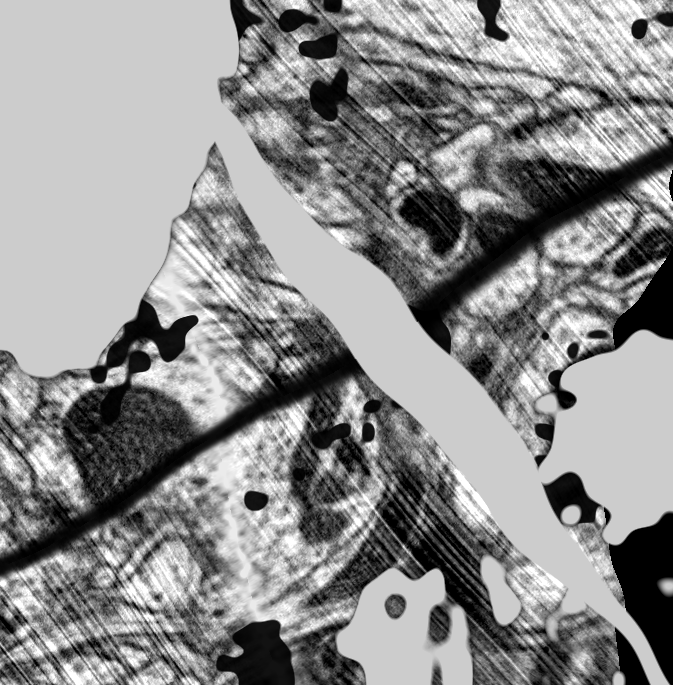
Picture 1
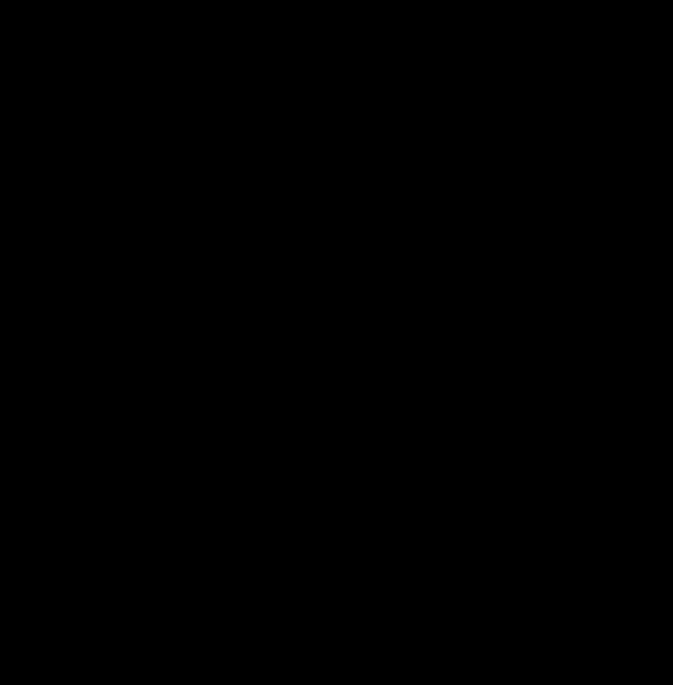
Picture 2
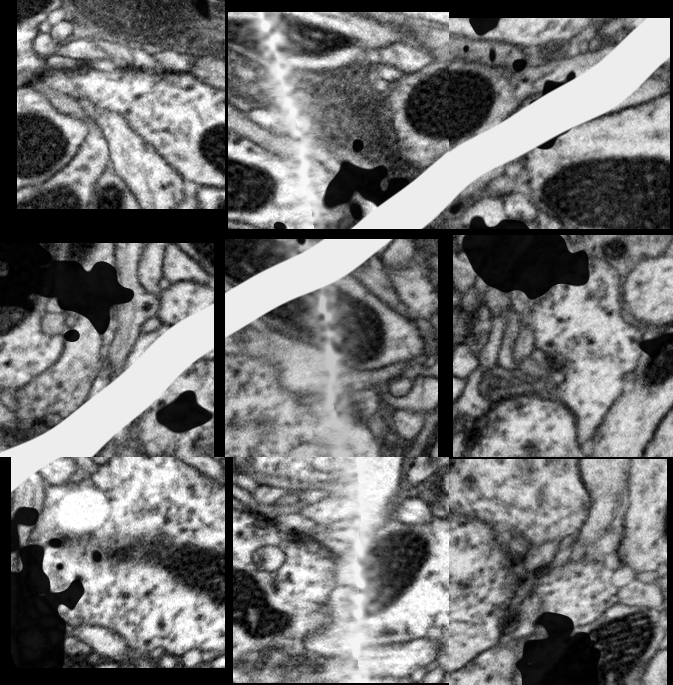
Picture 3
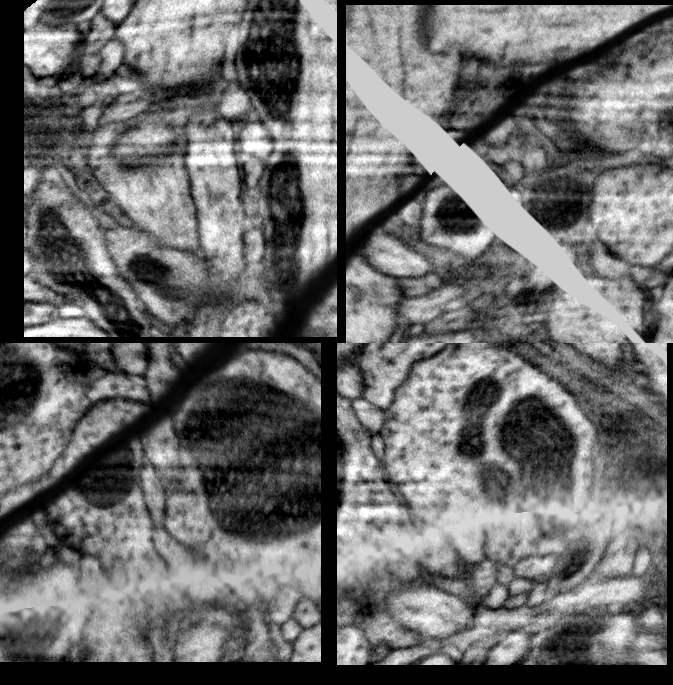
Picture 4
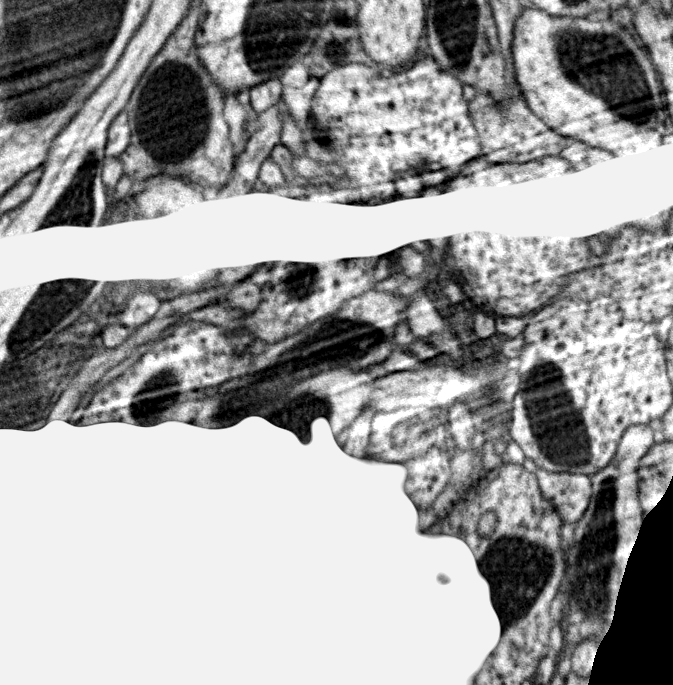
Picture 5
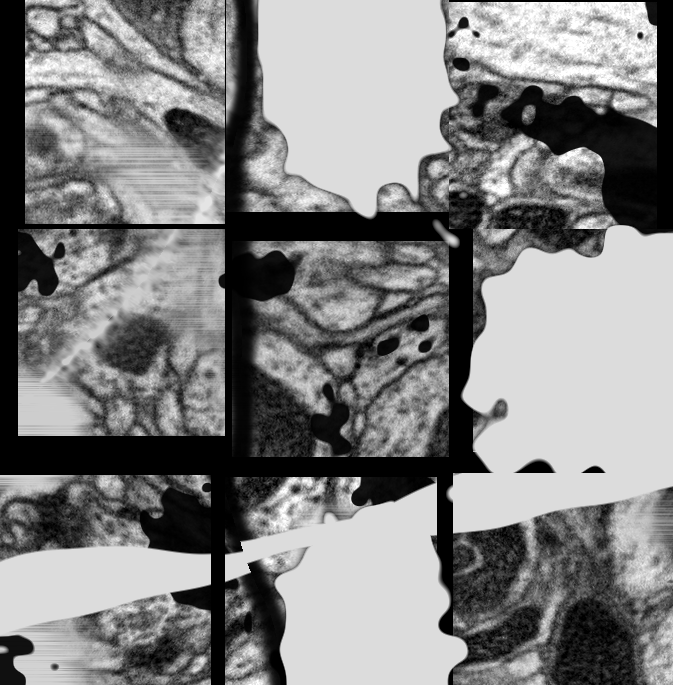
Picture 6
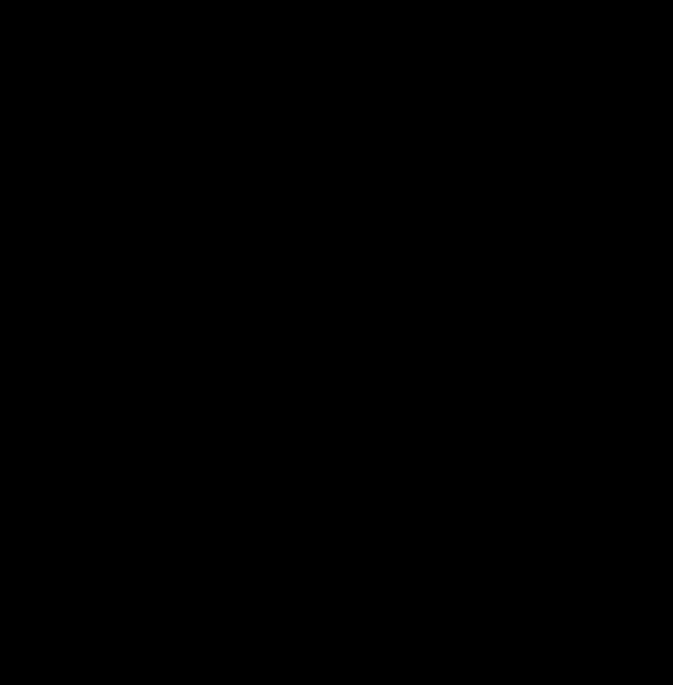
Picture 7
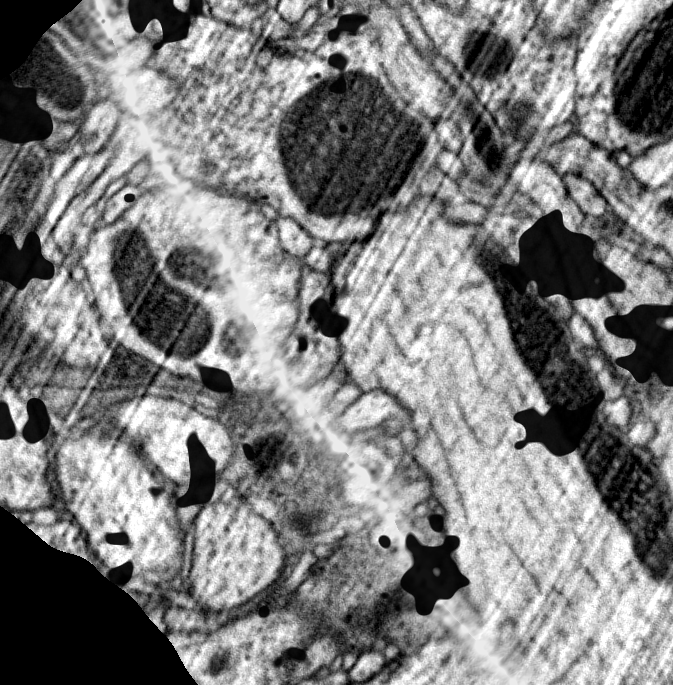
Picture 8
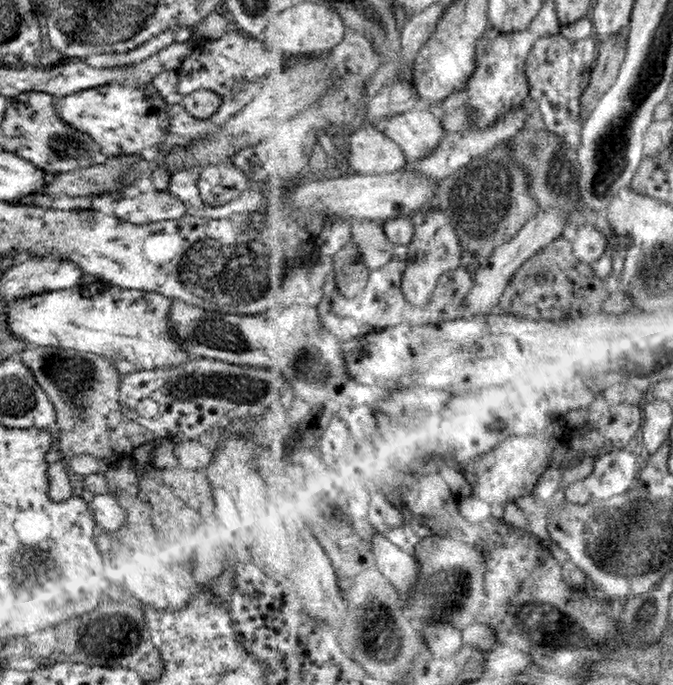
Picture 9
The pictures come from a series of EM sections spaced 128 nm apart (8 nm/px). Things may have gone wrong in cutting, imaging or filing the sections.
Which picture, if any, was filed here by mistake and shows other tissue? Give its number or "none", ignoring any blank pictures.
9

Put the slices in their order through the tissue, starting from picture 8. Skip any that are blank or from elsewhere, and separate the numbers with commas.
8, 4, 6, 1, 3, 5

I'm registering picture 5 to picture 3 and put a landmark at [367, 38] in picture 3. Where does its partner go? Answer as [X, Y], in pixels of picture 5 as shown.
[84, 170]

